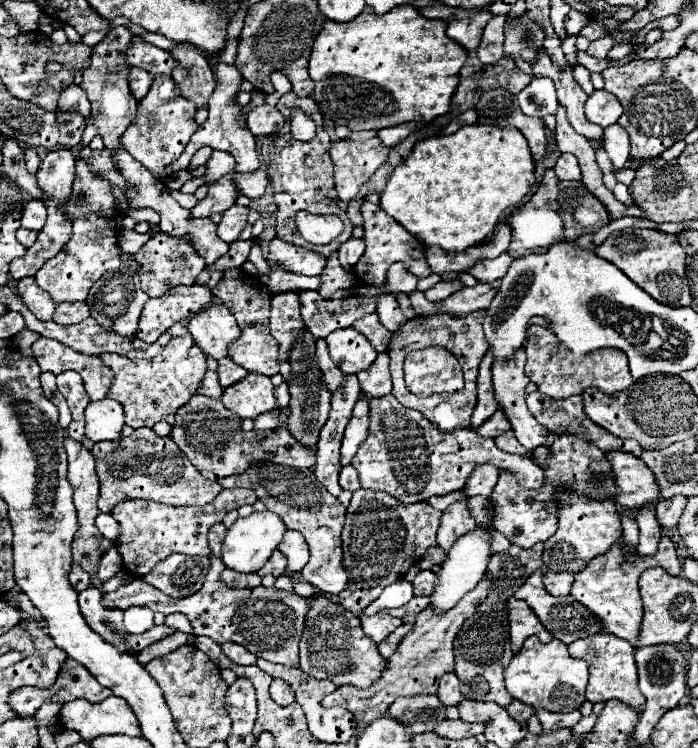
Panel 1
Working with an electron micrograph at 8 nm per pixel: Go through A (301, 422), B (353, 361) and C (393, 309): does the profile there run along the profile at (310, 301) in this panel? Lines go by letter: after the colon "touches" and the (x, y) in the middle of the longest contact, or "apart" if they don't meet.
A: touches (311, 333)
B: touches (338, 328)
C: touches (376, 303)

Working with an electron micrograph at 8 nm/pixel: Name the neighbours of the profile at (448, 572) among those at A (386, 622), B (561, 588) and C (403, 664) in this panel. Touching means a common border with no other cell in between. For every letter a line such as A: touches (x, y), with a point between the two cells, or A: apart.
A: apart
B: apart
C: touches (459, 600)

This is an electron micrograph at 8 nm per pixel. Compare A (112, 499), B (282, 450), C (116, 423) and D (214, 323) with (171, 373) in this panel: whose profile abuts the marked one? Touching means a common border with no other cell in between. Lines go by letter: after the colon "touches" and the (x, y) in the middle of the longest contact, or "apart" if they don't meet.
A: touches (143, 427)
B: touches (182, 406)
C: touches (121, 405)
D: touches (196, 343)

